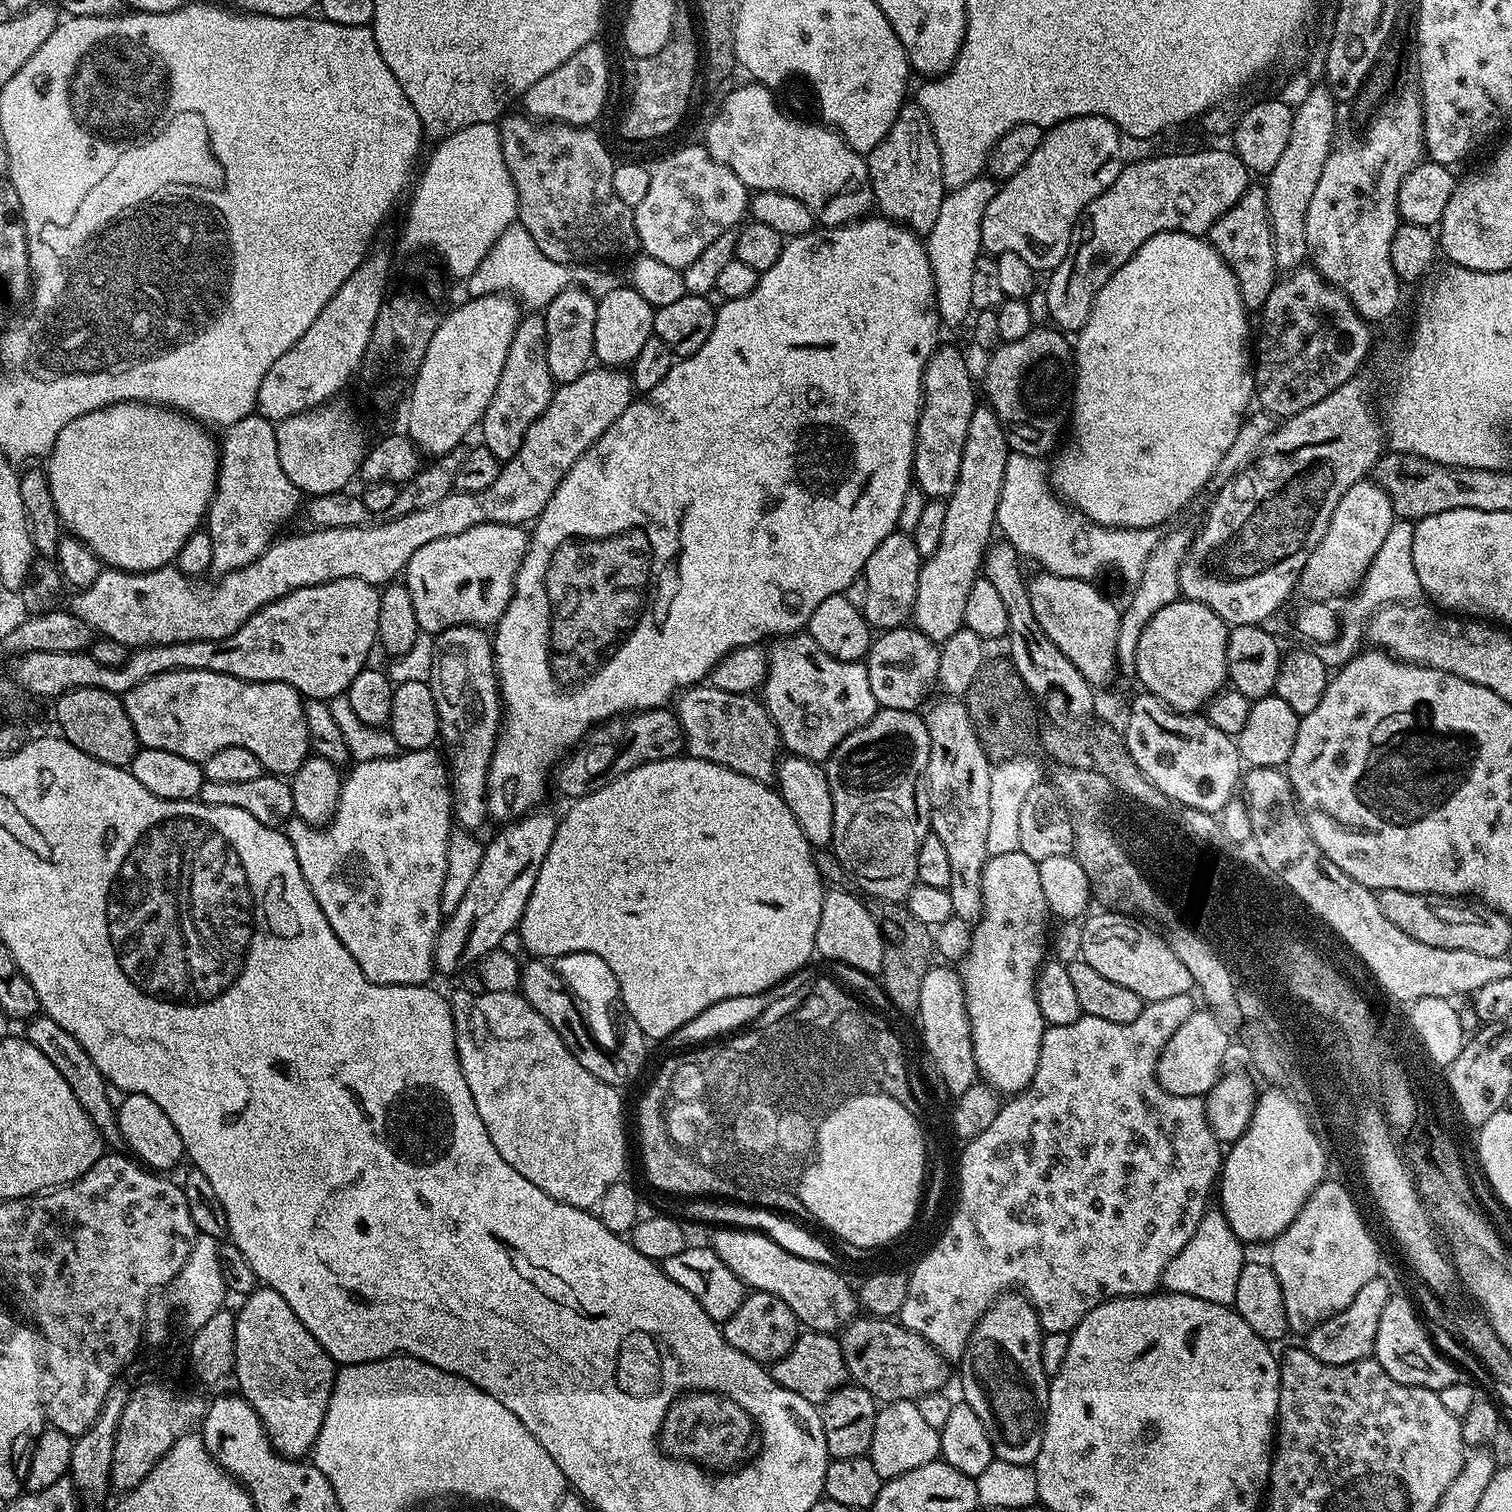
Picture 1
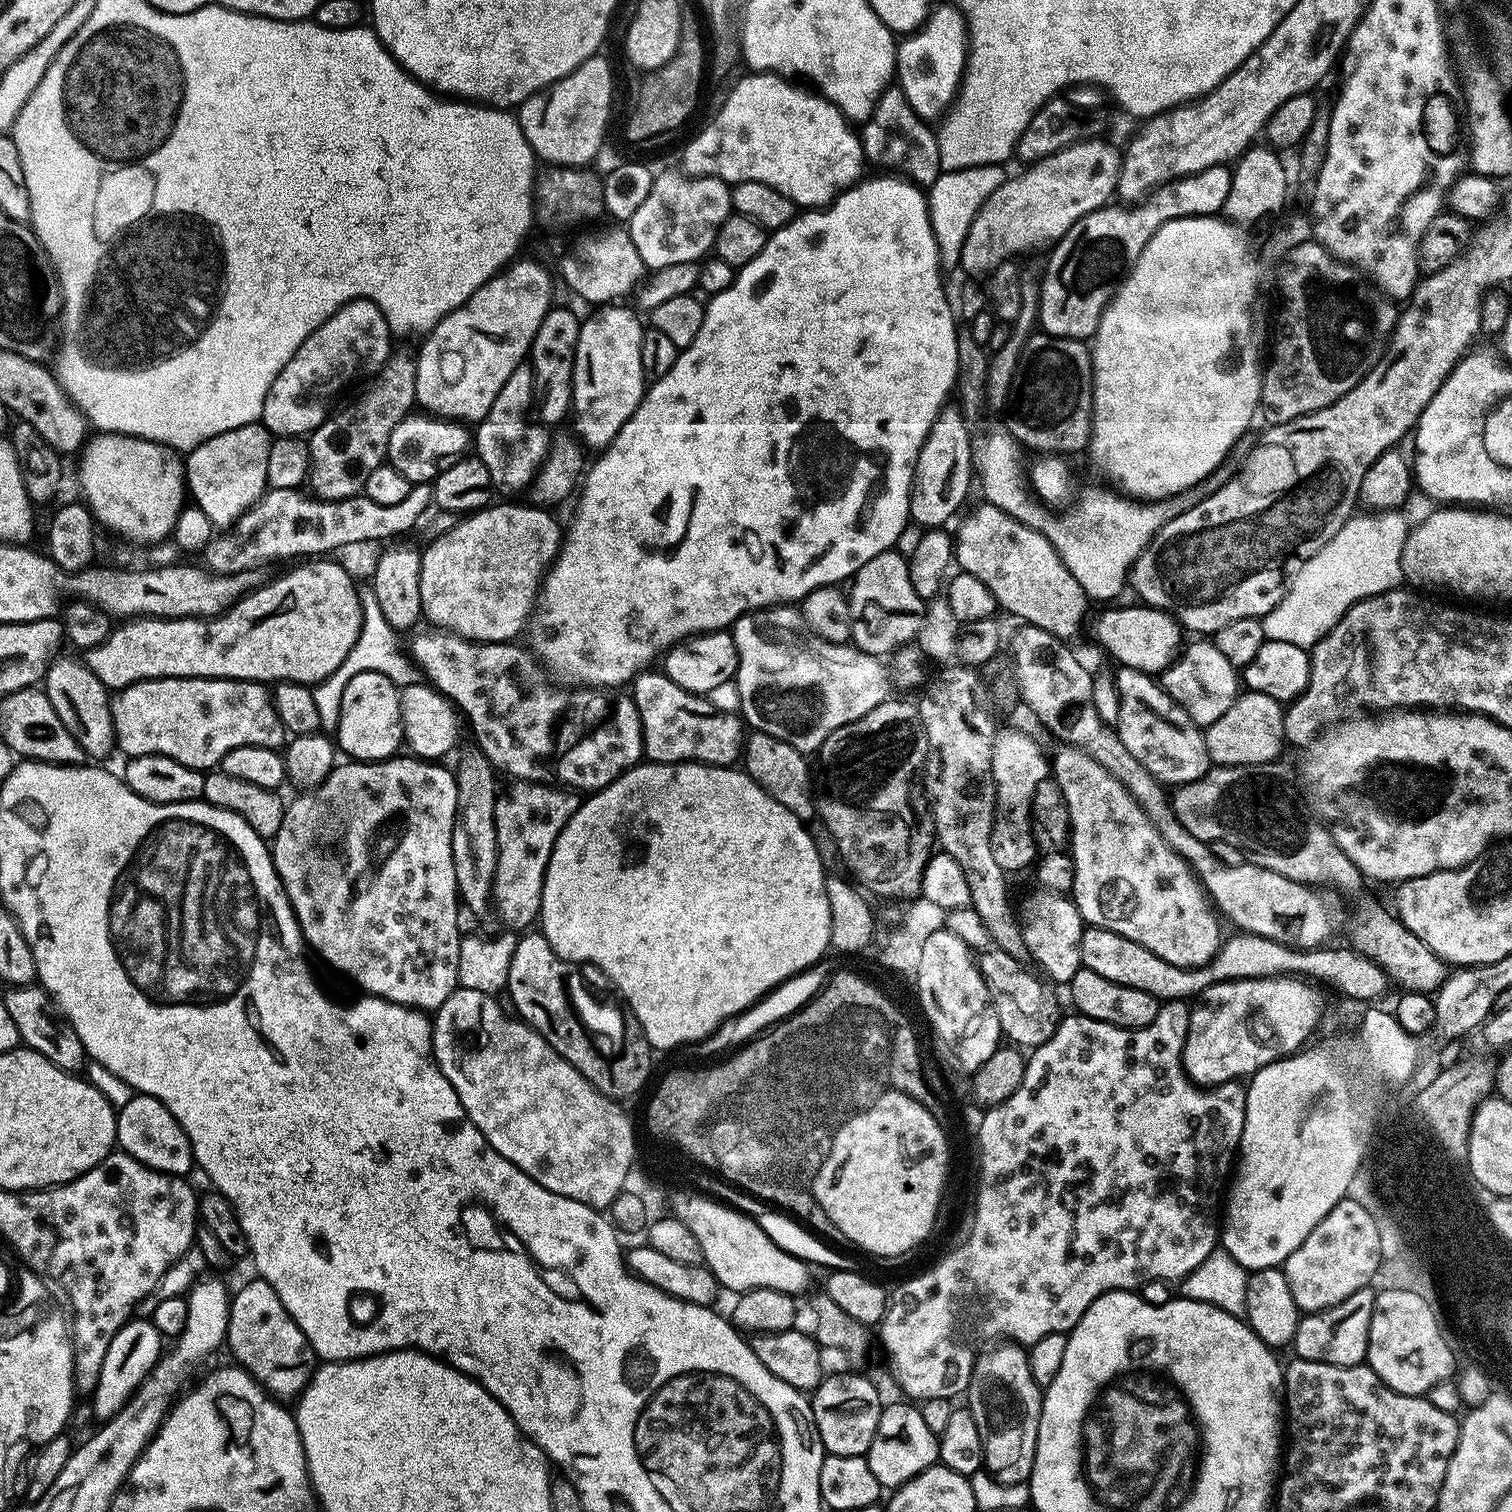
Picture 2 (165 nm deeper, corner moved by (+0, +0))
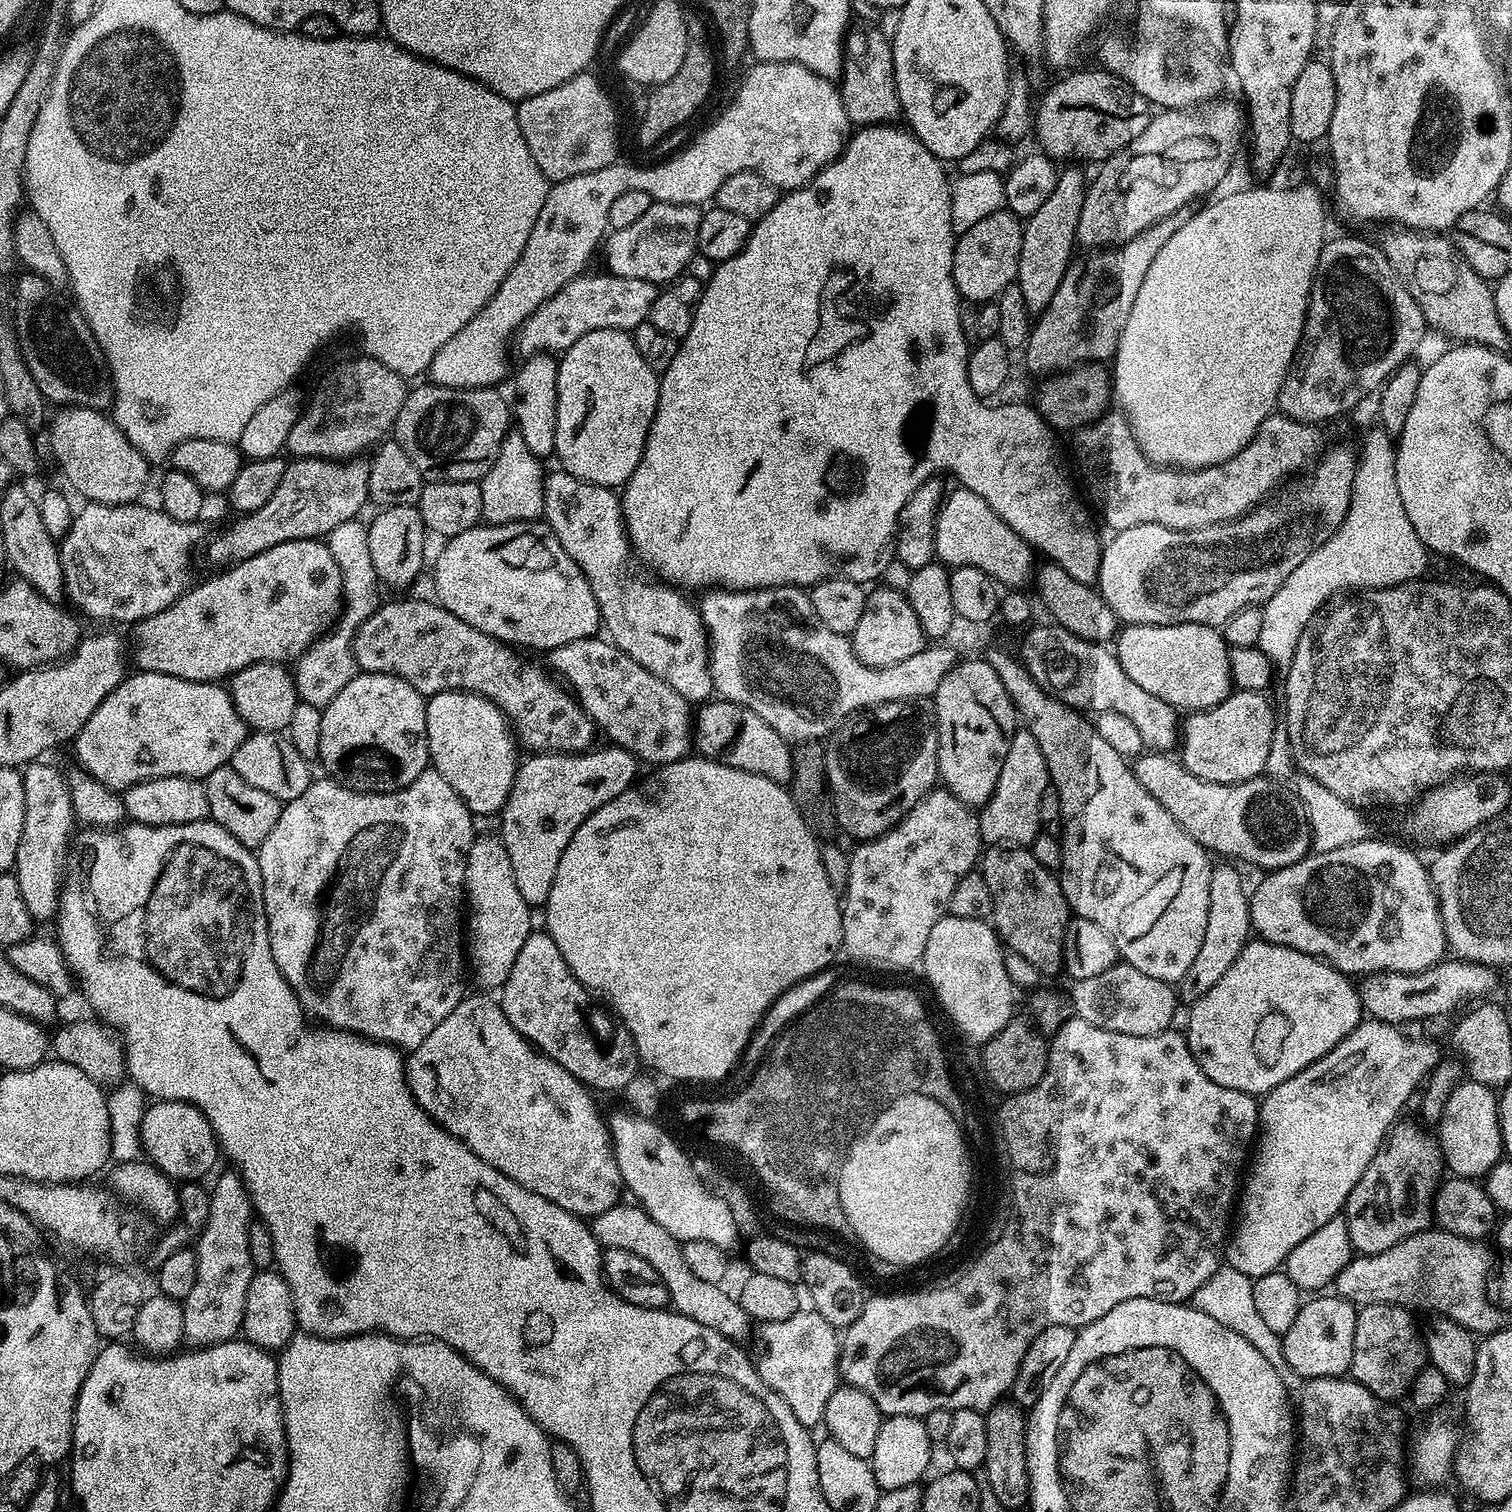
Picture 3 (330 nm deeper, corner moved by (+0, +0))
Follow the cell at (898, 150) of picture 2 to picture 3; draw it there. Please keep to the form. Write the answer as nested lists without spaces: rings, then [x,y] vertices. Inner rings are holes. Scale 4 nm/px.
[[[872,32],[864,40],[864,45],[856,53],[849,55],[844,61],[844,70],[838,81],[842,106],[846,110],[846,118],[849,125],[867,126],[870,124],[892,124],[895,116],[901,115],[898,90],[895,88],[894,54],[892,53],[892,41],[887,35],[880,32]]]

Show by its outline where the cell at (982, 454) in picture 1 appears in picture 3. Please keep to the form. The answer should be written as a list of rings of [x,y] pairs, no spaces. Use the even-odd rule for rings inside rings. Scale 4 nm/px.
[[[1076,166],[1061,167],[1057,174],[1054,190],[1046,202],[1033,212],[1032,216],[1023,221],[1024,233],[1020,239],[1018,254],[1018,270],[1015,283],[1021,288],[1027,311],[1039,314],[1050,306],[1050,298],[1054,298],[1068,265],[1074,259],[1072,247],[1077,247],[1076,231],[1078,218],[1082,214],[1082,202],[1086,191],[1086,176],[1079,172]]]

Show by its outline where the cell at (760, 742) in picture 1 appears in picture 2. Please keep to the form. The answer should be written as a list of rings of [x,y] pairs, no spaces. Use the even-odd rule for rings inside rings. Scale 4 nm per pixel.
[[[645,670],[635,677],[630,684],[630,695],[636,703],[636,709],[642,722],[644,735],[644,756],[653,764],[710,764],[713,766],[732,766],[741,759],[746,728],[741,717],[735,711],[723,712],[711,704],[704,694],[682,690],[665,676],[663,671]]]

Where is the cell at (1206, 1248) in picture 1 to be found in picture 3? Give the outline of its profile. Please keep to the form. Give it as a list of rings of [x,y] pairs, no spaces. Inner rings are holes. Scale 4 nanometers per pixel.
[[[1221,1266],[1217,1272],[1210,1274],[1210,1278],[1206,1278],[1206,1282],[1202,1282],[1202,1286],[1198,1286],[1190,1301],[1191,1307],[1202,1310],[1202,1314],[1210,1314],[1210,1318],[1222,1322],[1222,1326],[1230,1326],[1234,1334],[1242,1334],[1242,1338],[1246,1338],[1246,1342],[1250,1342],[1250,1346],[1254,1346],[1254,1350],[1258,1350],[1258,1354],[1262,1354],[1262,1358],[1266,1358],[1266,1362],[1274,1366],[1278,1378],[1282,1378],[1282,1386],[1286,1386],[1290,1394],[1298,1394],[1304,1389],[1305,1379],[1286,1362],[1281,1333],[1270,1330],[1270,1326],[1266,1326],[1266,1321],[1258,1314],[1258,1310],[1254,1310],[1252,1282],[1253,1279],[1241,1271]]]

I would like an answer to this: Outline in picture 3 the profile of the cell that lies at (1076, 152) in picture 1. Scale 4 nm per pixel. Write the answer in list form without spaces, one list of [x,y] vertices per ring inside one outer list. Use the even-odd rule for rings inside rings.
[[[1009,210],[986,214],[982,222],[955,237],[956,249],[952,255],[952,277],[957,292],[965,301],[973,300],[979,306],[995,301],[1000,292],[1014,283],[1018,270],[1020,239],[1024,229],[1018,217]]]

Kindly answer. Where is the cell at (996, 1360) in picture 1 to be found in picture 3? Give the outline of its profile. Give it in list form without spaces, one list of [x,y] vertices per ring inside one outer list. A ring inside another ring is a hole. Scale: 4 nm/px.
[[[997,1402],[986,1413],[986,1458],[983,1479],[994,1490],[994,1498],[1010,1510],[1028,1508],[1030,1478],[1026,1458],[1026,1416],[1015,1403]]]

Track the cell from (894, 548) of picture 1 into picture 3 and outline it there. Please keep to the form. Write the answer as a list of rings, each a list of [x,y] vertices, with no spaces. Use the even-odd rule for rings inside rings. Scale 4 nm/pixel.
[[[876,587],[867,593],[862,618],[858,618],[858,626],[850,633],[850,639],[854,654],[863,664],[885,668],[921,652],[926,647],[926,637],[922,622],[918,622],[918,614],[914,614],[914,606],[910,606],[907,595],[893,588]]]

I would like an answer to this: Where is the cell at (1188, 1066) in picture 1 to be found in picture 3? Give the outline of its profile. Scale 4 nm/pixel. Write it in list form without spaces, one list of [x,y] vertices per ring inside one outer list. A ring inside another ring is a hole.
[[[1259,938],[1249,939],[1226,974],[1222,974],[1218,983],[1210,986],[1210,990],[1206,990],[1206,994],[1187,1009],[1186,1035],[1198,1066],[1206,1078],[1218,1082],[1218,1086],[1230,1086],[1230,1090],[1263,1097],[1265,1092],[1274,1090],[1274,1086],[1294,1078],[1294,1074],[1318,1062],[1318,1058],[1334,1050],[1346,1034],[1362,1023],[1365,1011],[1360,1005],[1360,993],[1357,985],[1348,980],[1351,979],[1345,973],[1318,956],[1302,954]]]

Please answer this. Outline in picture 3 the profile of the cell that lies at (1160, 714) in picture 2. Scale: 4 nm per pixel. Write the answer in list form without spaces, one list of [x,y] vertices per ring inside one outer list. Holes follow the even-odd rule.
[[[1055,622],[1047,623],[1029,627],[1023,633],[1024,641],[1018,651],[1019,659],[1036,685],[1081,713],[1111,710],[1122,714],[1129,722],[1134,722],[1138,734],[1142,734],[1145,749],[1168,754],[1179,745],[1182,720],[1176,717],[1179,716],[1177,709],[1142,690],[1123,670],[1111,647],[1078,638]]]

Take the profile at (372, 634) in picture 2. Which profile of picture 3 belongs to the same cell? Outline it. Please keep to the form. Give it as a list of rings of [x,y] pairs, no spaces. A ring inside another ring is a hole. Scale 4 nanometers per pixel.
[[[354,519],[336,526],[328,533],[326,543],[334,560],[342,570],[343,597],[341,614],[332,631],[322,636],[301,655],[294,666],[293,680],[296,684],[297,697],[308,705],[323,709],[333,701],[339,690],[353,680],[359,673],[356,659],[352,652],[352,639],[362,622],[376,612],[380,605],[378,590],[380,583],[374,562],[371,561],[369,532],[361,519]]]

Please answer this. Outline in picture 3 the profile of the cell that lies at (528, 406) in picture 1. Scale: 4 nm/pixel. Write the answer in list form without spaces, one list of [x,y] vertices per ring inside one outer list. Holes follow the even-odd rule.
[[[517,430],[509,431],[502,442],[502,450],[498,450],[498,458],[494,458],[494,466],[478,481],[482,490],[482,517],[490,524],[509,524],[510,522],[526,522],[540,520],[544,515],[544,478],[541,457],[536,456],[526,442],[522,442],[522,434]]]

